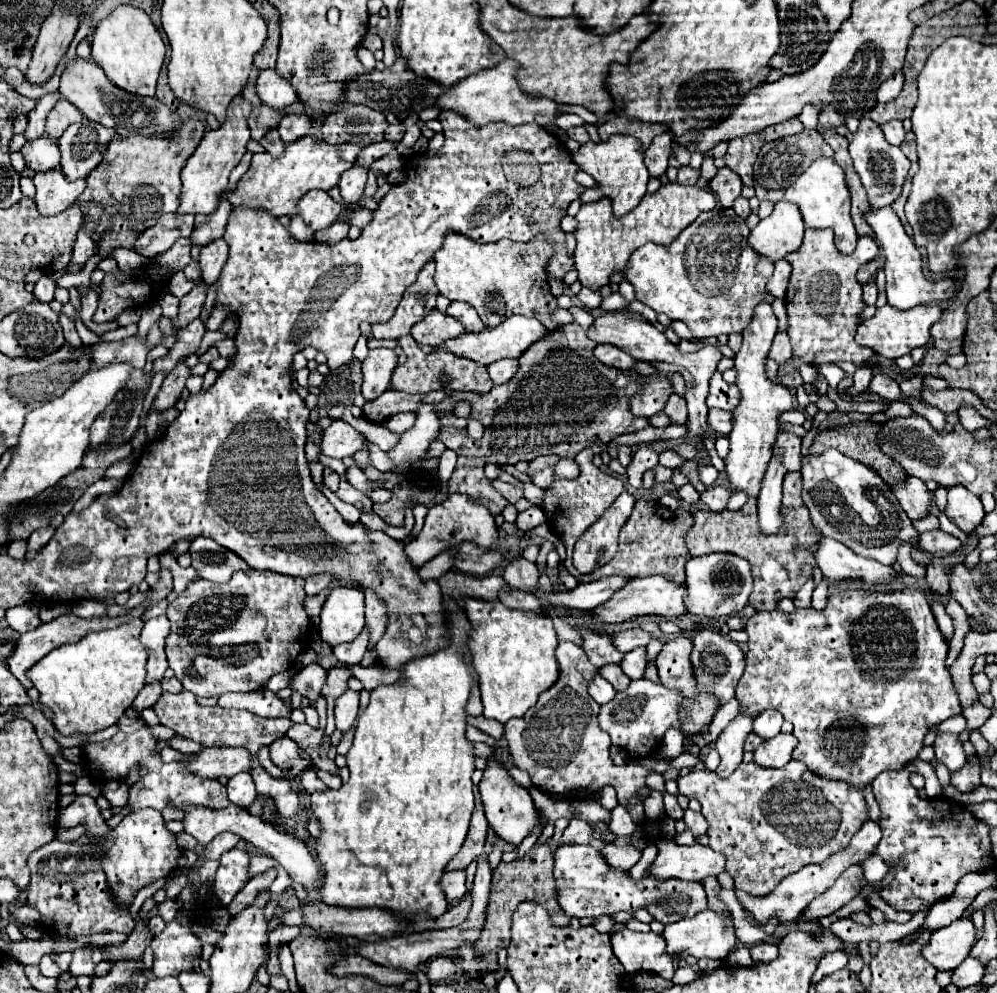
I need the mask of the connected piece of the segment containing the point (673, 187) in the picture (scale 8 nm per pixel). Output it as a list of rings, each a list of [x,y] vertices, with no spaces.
[[[676,181],[662,185],[656,193],[646,193],[638,207],[620,219],[612,213],[612,201],[602,197],[592,203],[584,203],[576,215],[578,227],[574,231],[576,251],[574,251],[574,267],[578,271],[578,281],[584,287],[600,289],[608,283],[614,271],[622,271],[628,263],[628,257],[634,249],[644,245],[646,241],[654,241],[660,245],[668,245],[680,231],[690,225],[702,211],[714,209],[716,197],[698,185],[680,185]]]

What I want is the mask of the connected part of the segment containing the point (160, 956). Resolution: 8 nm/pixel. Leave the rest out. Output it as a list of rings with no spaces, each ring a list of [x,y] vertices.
[[[174,917],[166,923],[164,931],[158,939],[150,941],[154,951],[152,959],[152,973],[156,977],[166,975],[180,975],[184,971],[194,971],[194,963],[202,957],[202,945],[196,933],[192,933],[190,925],[184,925],[180,917]]]

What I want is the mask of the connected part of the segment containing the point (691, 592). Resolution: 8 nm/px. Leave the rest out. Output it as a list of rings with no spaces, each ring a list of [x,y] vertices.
[[[708,553],[700,557],[692,557],[686,563],[686,607],[688,613],[702,617],[728,617],[738,613],[748,603],[752,593],[752,575],[746,559],[730,555],[730,553]]]

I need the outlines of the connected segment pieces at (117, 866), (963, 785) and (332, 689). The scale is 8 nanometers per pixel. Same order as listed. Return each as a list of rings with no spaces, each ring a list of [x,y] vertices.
[[[140,809],[128,813],[112,831],[110,841],[104,845],[104,871],[110,881],[110,887],[114,891],[114,897],[120,903],[132,903],[138,889],[154,883],[156,879],[168,875],[172,869],[176,869],[176,859],[180,855],[180,849],[176,845],[174,833],[166,829],[166,823],[156,809]]]
[[[968,763],[964,765],[960,771],[952,773],[952,785],[960,791],[960,793],[970,793],[976,787],[980,787],[980,765]]]
[[[336,665],[328,671],[328,679],[322,687],[322,695],[326,697],[327,701],[327,725],[325,728],[325,735],[330,736],[336,729],[334,720],[334,703],[336,699],[346,691],[348,687],[348,679],[352,677],[350,665]]]

